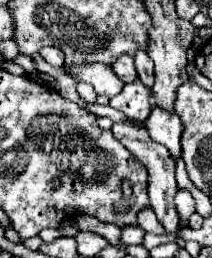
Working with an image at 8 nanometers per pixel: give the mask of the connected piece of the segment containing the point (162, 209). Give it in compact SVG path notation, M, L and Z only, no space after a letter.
M127 118L127 120L115 122L111 130L113 130L115 138L131 152L131 156L147 168L147 172L149 172L149 200L151 200L151 206L155 208L155 214L157 214L159 222L163 224L163 228L165 230L179 230L179 214L173 204L173 198L179 192L179 186L175 180L175 162L171 160L167 148L153 142L147 128L145 128L145 122L139 122L139 120Z

